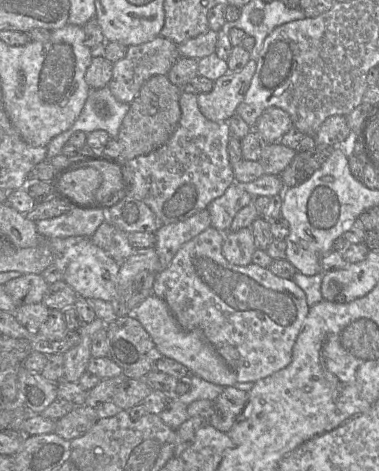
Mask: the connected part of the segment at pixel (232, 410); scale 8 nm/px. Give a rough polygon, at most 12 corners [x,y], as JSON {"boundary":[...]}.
{"boundary":[[225,387],[208,423],[229,432],[248,409],[249,393]]}

